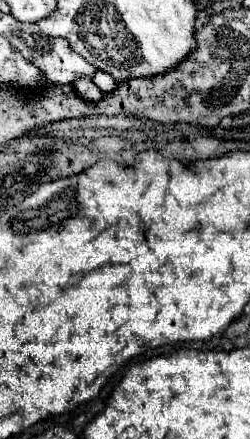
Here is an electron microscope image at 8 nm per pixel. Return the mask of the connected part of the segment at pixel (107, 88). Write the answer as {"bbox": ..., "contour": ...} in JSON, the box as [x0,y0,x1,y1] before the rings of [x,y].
{"bbox":[93,70,119,94],"contour":[[[96,70],[93,82],[99,86],[99,90],[101,90],[103,94],[111,94],[111,92],[115,92],[117,86],[119,86],[117,81],[111,75],[101,72],[100,70]]]}

